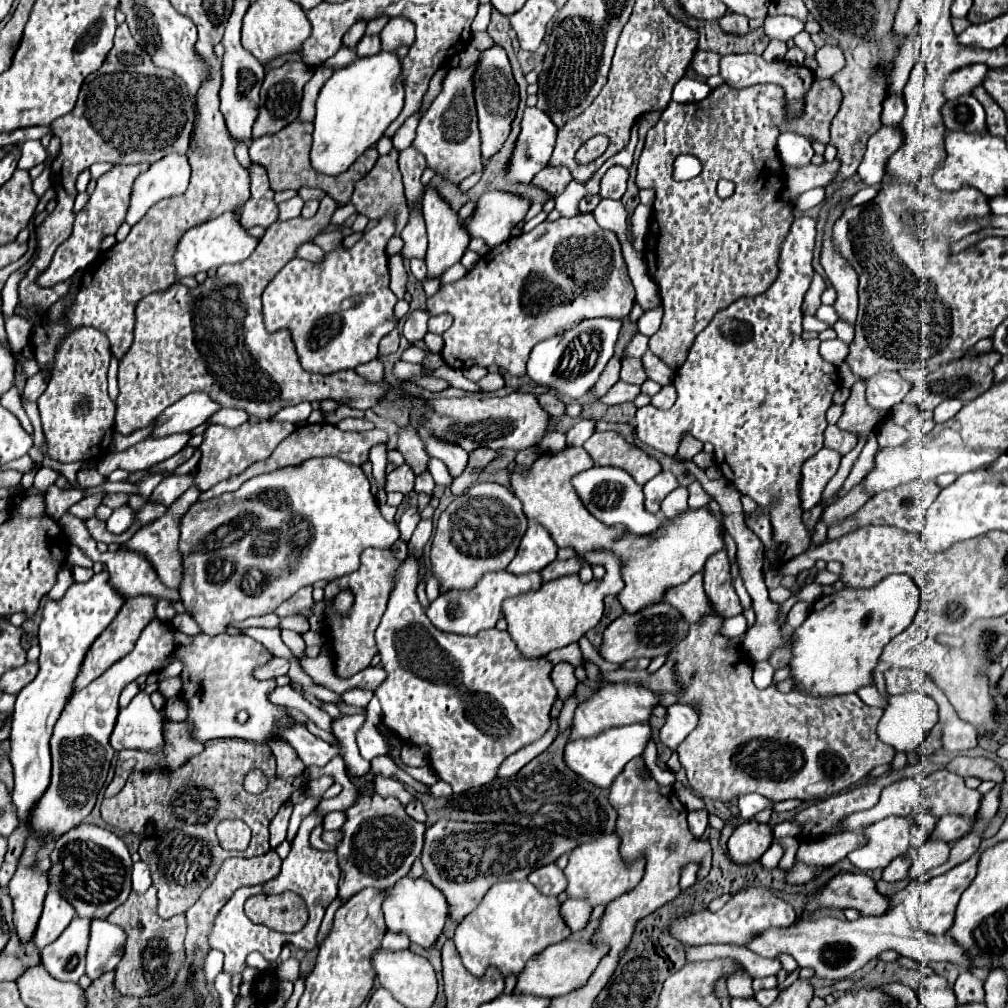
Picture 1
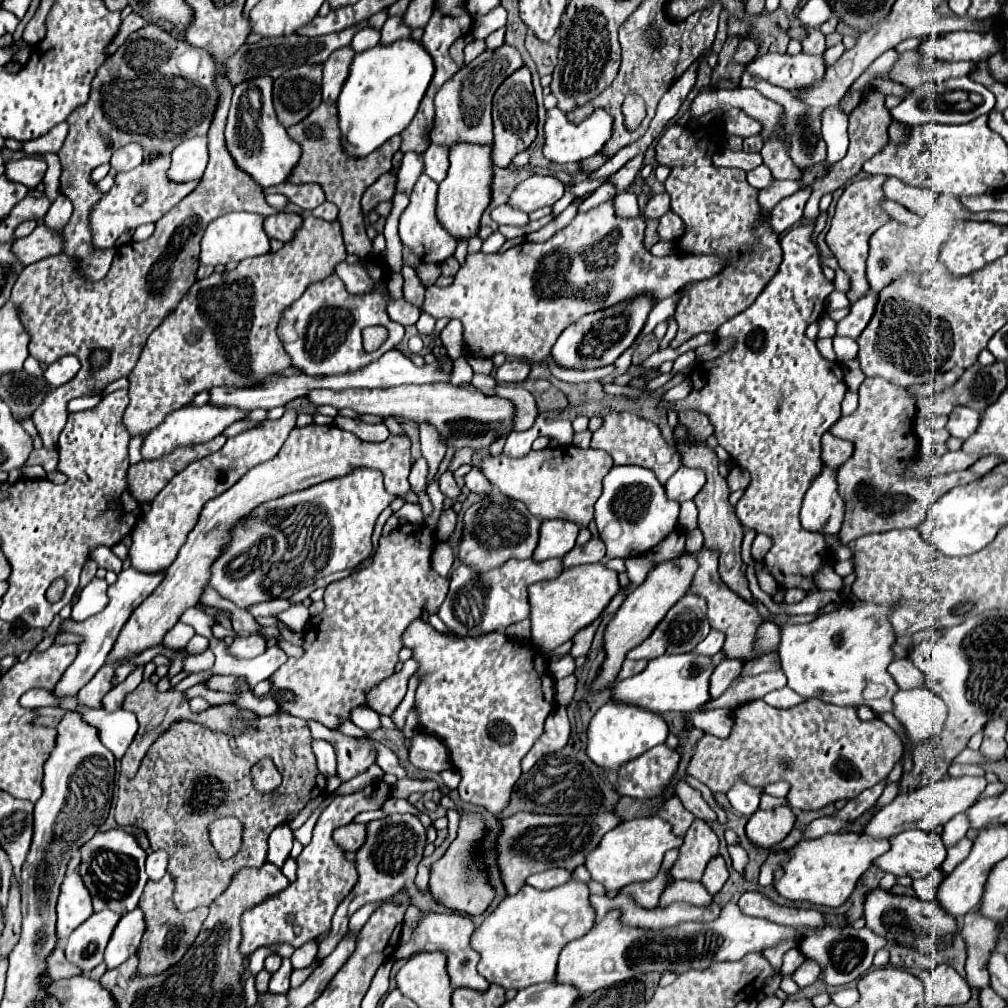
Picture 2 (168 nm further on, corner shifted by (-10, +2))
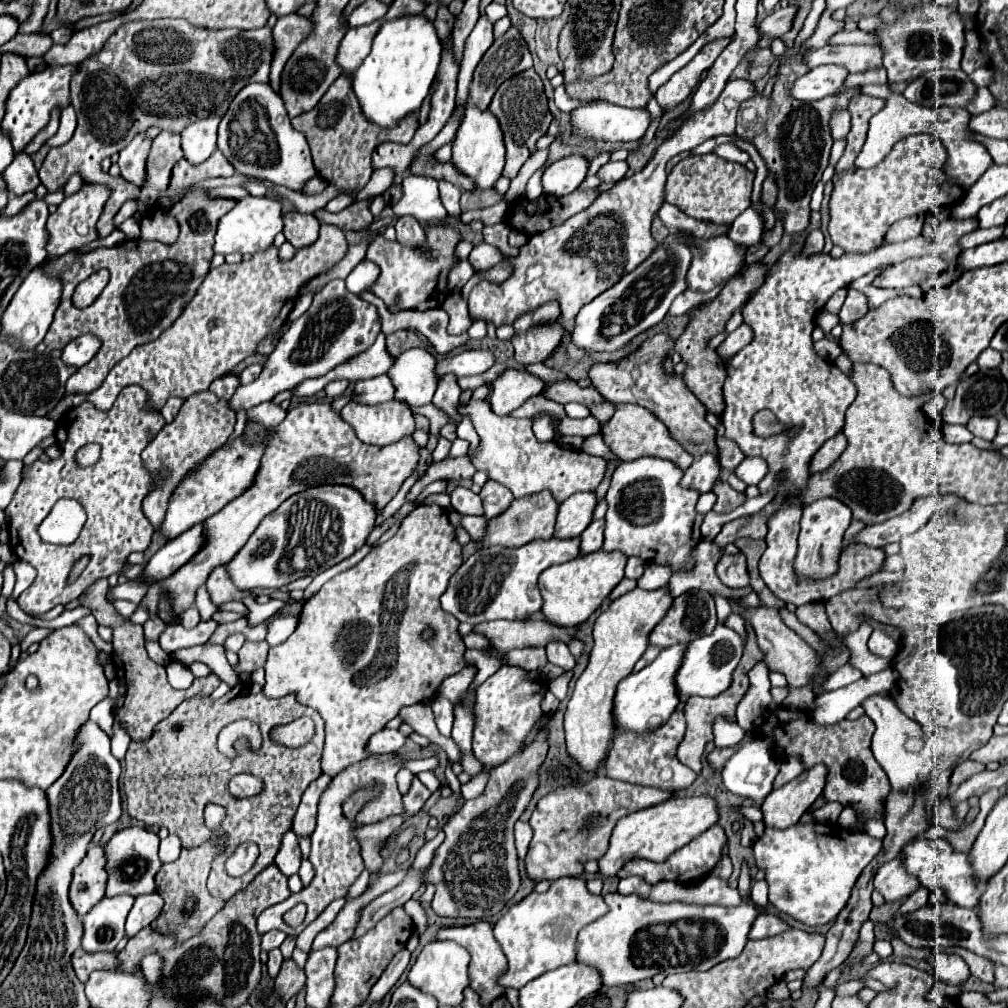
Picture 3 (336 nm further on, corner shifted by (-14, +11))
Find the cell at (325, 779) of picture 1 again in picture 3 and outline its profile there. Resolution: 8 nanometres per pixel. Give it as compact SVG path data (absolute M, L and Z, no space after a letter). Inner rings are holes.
M380 730L378 734L374 734L374 738L370 738L368 750L372 754L388 754L388 752L396 752L406 744L406 738L400 730Z

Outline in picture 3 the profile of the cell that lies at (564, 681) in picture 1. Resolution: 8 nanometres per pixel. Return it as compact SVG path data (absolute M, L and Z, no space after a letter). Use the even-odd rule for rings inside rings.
M566 671L558 678L558 680L552 680L548 683L548 690L556 694L556 698L562 701L566 698L568 693L568 685L573 676L573 671Z

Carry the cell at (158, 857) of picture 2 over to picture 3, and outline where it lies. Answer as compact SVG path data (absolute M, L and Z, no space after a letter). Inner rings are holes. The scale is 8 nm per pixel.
M168 834L162 842L160 842L160 858L162 862L174 862L180 856L180 838L176 834Z

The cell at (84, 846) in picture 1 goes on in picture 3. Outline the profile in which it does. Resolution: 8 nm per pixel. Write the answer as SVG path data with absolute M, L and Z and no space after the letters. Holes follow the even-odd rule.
M130 826L112 836L112 840L106 844L108 850L108 888L106 896L118 896L118 894L130 894L130 896L142 896L156 890L154 876L158 874L162 862L158 858L158 834L140 828Z

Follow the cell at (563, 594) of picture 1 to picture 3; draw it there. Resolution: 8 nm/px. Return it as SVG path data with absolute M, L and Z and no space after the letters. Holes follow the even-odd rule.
M598 550L594 554L578 556L570 562L554 564L554 566L546 568L538 578L538 586L540 586L542 598L544 598L542 612L546 614L548 620L554 620L560 626L582 624L584 620L590 618L590 614L594 614L600 608L602 600L624 578L624 566L626 566L626 556L622 552Z

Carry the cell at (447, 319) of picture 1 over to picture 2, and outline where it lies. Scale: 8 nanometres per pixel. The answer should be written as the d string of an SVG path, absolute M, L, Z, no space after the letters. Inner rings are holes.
M450 319L450 323L440 333L440 341L446 345L448 355L452 359L464 357L464 351L462 351L462 323L458 319Z

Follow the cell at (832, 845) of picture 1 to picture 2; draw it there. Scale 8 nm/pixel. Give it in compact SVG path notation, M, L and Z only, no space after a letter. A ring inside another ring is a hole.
M948 777L944 781L936 781L928 787L922 787L914 791L914 795L898 795L890 805L882 807L878 815L866 825L864 835L878 837L878 839L890 839L902 831L908 829L922 829L922 831L934 831L938 825L948 823L954 815L966 811L970 805L976 803L980 793L986 789L984 777Z

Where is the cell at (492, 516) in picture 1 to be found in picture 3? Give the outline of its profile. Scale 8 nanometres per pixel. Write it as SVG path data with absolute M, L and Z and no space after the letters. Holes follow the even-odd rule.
M550 490L526 496L526 498L518 498L512 502L510 510L506 510L506 514L500 514L498 518L490 520L488 526L488 534L484 538L484 546L494 546L500 544L504 548L520 548L532 540L548 540L554 536L554 524L556 524L556 514L558 514L558 502L554 500Z

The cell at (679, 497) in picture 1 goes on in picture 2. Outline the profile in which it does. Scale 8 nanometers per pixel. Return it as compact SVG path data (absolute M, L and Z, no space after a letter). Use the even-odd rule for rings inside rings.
M684 501L680 505L680 527L684 531L690 531L696 527L696 523L698 523L698 509L694 501Z

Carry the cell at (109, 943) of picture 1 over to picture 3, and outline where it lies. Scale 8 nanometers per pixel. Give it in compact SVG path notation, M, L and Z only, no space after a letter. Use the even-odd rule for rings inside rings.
M144 894L144 896L138 896L130 914L128 914L128 920L126 920L126 934L128 936L134 936L138 934L144 926L150 926L154 918L160 916L162 912L162 906L164 906L164 900L160 894Z

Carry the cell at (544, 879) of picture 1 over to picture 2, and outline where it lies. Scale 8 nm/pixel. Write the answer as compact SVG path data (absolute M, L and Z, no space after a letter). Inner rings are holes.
M554 867L544 873L530 875L530 879L526 883L530 883L536 889L552 889L552 887L558 887L558 885L570 881L570 879L572 879L572 871L566 871L562 867Z

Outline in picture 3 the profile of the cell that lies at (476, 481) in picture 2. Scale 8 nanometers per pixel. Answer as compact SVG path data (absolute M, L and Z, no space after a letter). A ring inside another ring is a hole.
M488 480L488 482L484 484L484 488L482 488L482 492L480 492L480 498L482 498L482 502L484 502L484 510L486 510L484 516L486 516L488 520L492 520L492 518L496 518L498 514L502 514L502 512L512 504L512 500L514 500L512 492L510 492L506 486L502 486L502 484L494 482L494 480Z

